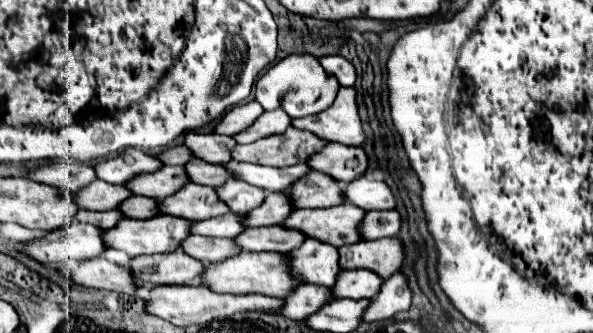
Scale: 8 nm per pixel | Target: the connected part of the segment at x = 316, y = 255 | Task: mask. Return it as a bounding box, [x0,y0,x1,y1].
[288,238,344,286]

